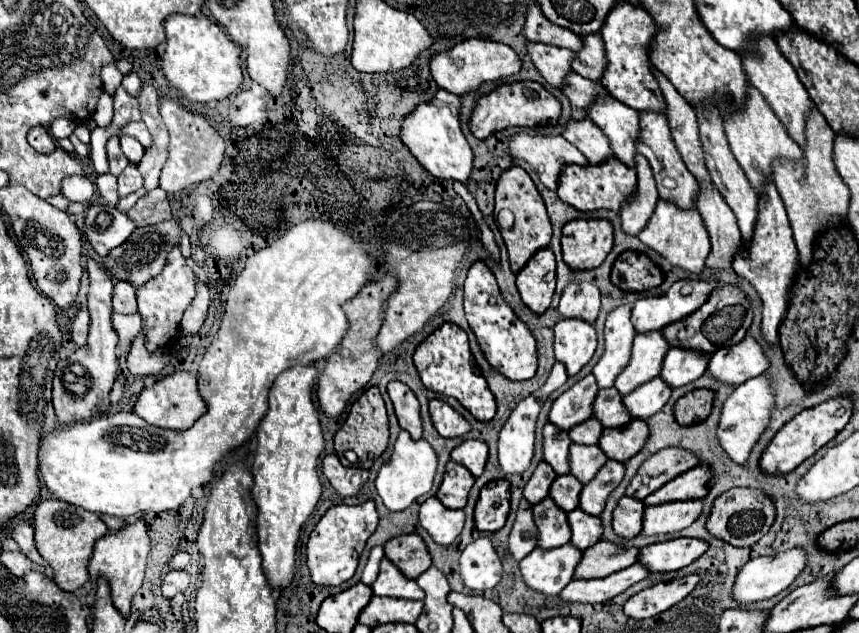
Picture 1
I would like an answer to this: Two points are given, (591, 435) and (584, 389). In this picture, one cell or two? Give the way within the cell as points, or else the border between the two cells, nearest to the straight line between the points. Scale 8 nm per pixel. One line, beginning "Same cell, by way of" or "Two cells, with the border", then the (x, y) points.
Two cells, with the border (568, 432), (577, 424), (582, 424), (585, 420), (593, 417)

